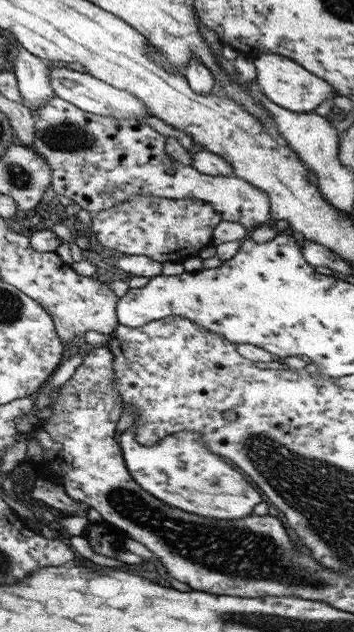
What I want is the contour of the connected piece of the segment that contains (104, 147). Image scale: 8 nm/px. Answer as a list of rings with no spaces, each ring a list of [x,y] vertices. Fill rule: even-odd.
[[[56,96],[30,113],[34,117],[32,149],[50,166],[53,191],[56,196],[70,198],[80,210],[94,214],[134,195],[190,197],[208,202],[222,221],[238,222],[248,229],[270,223],[270,204],[264,191],[238,177],[208,176],[176,162],[164,152],[165,137],[144,121],[90,114]]]

